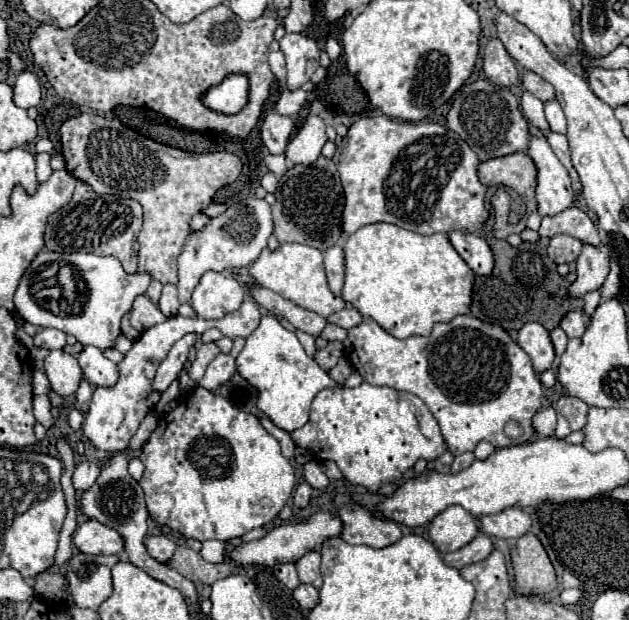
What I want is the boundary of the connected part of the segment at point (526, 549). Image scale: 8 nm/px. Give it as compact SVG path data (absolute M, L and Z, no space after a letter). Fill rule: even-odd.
M531 532L521 536L511 548L511 566L515 574L515 590L519 594L545 594L557 588L555 568L543 544Z

